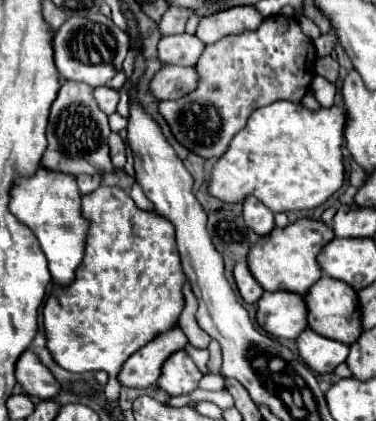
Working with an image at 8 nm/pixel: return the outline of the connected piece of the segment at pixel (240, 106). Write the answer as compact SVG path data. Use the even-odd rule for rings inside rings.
M271 16L271 18L265 18L257 30L251 30L239 36L227 36L207 46L199 62L195 64L195 70L199 76L197 88L179 100L161 102L159 112L167 120L175 140L181 146L185 146L189 152L201 158L219 158L227 150L231 138L245 126L253 110L263 108L277 100L289 100L295 104L301 102L301 98L309 90L309 84L315 76L315 60L317 60L315 46L311 38L307 38L301 32L297 20L287 16Z

